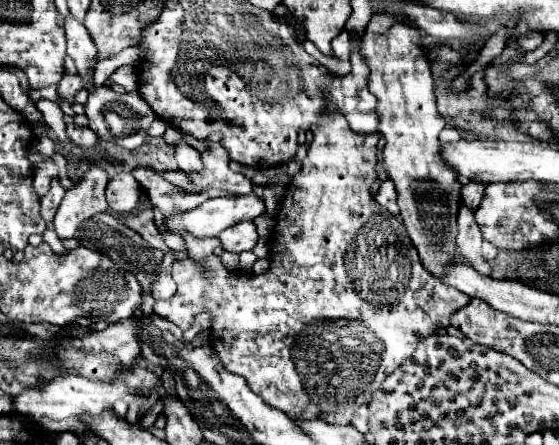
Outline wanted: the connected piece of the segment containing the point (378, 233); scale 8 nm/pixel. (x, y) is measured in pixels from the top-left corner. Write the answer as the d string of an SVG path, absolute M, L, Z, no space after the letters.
M332 109L326 113L326 117L322 117L320 125L312 127L312 143L308 147L308 155L302 161L302 169L294 175L294 179L290 181L292 187L288 187L288 191L282 197L282 205L280 205L280 213L276 215L276 225L272 231L272 241L274 241L274 255L272 255L272 263L270 269L264 275L246 275L246 273L234 273L230 275L222 263L220 257L212 255L206 265L210 267L208 275L202 273L202 269L190 261L176 261L172 265L172 277L178 285L176 295L170 301L160 301L156 305L156 313L166 317L168 321L176 323L180 329L186 331L194 321L195 316L201 311L208 311L212 315L212 335L210 335L210 345L214 347L214 351L218 353L220 361L226 365L226 369L230 373L242 375L246 377L250 389L260 395L268 405L272 405L274 409L284 411L290 419L302 419L302 421L310 421L310 419L330 419L332 415L340 413L344 405L352 405L352 399L360 401L360 403L368 403L368 399L372 397L374 389L378 389L382 385L382 381L394 371L398 369L398 365L402 365L402 361L406 361L406 357L410 357L410 353L414 353L414 349L418 347L418 341L422 337L430 337L436 335L440 329L446 329L450 325L450 313L454 313L454 309L462 309L462 305L470 303L470 297L466 297L466 293L458 293L458 289L442 283L440 279L432 277L420 263L418 253L410 241L410 237L406 235L406 229L402 225L402 221L398 221L398 217L394 217L392 213L386 213L386 209L382 209L382 205L378 205L374 201L374 195L370 191L372 183L376 181L376 143L380 139L380 133L370 133L370 135L358 135L354 133L346 119L338 113L334 113Z

